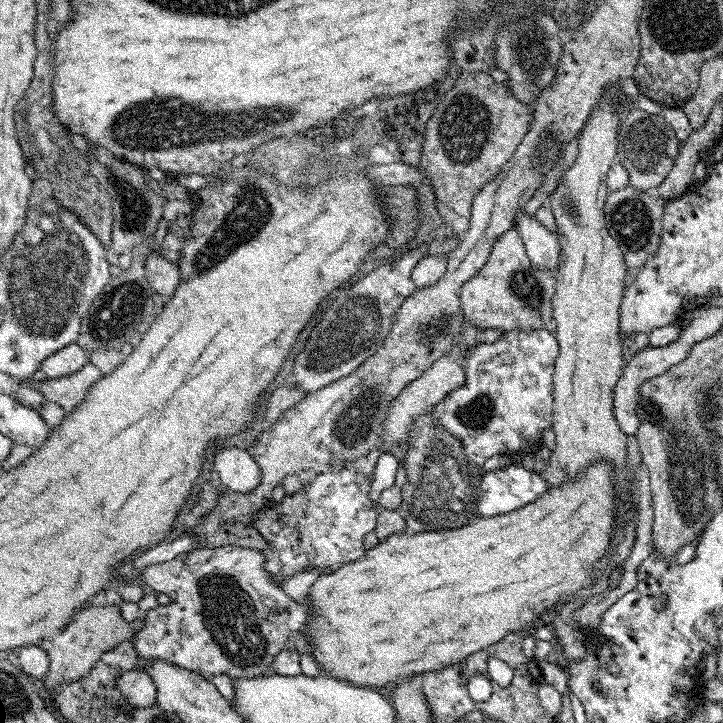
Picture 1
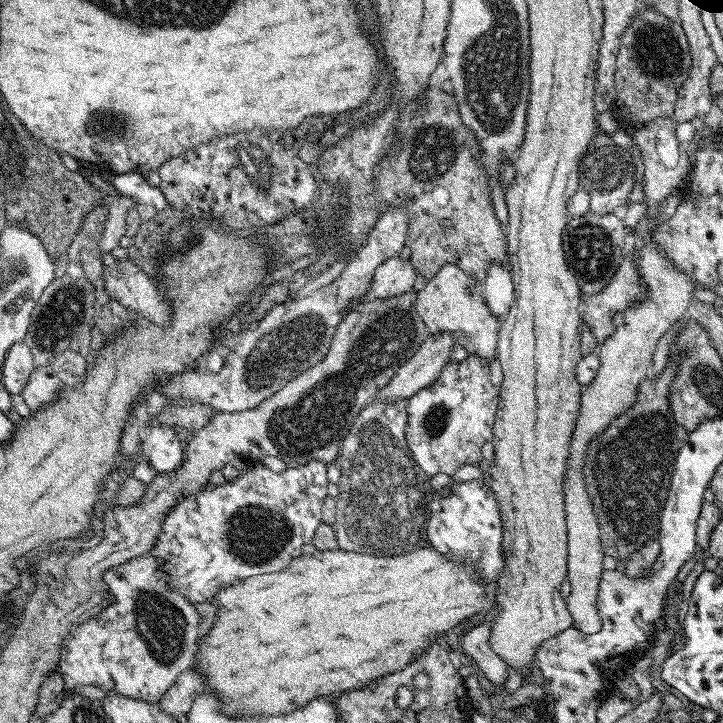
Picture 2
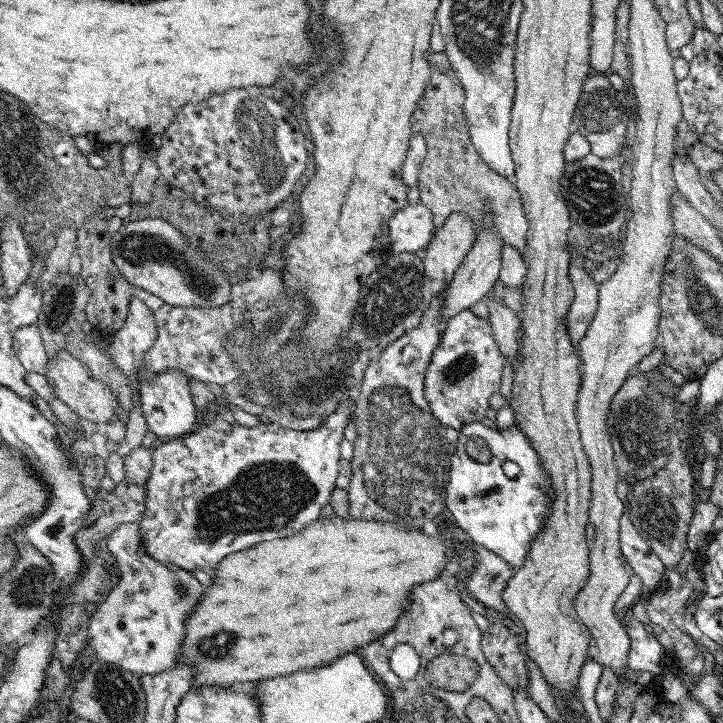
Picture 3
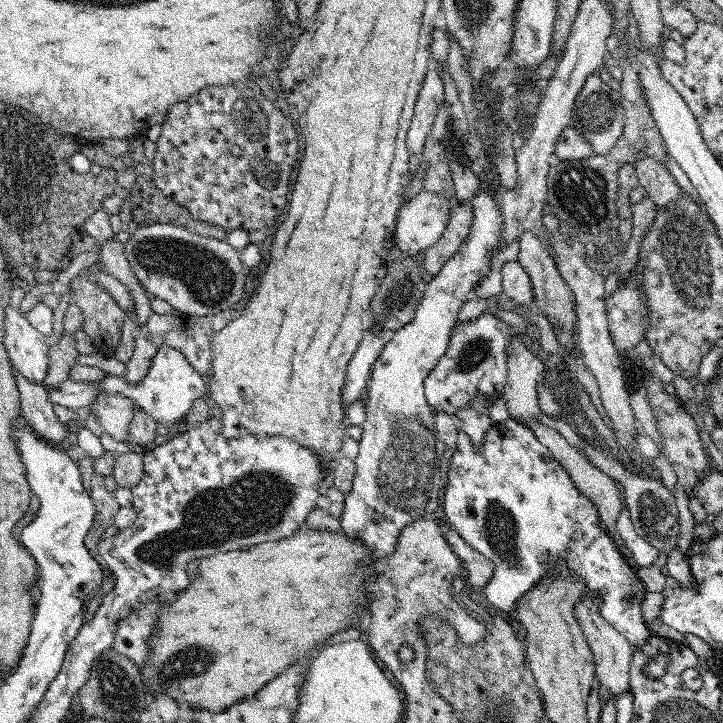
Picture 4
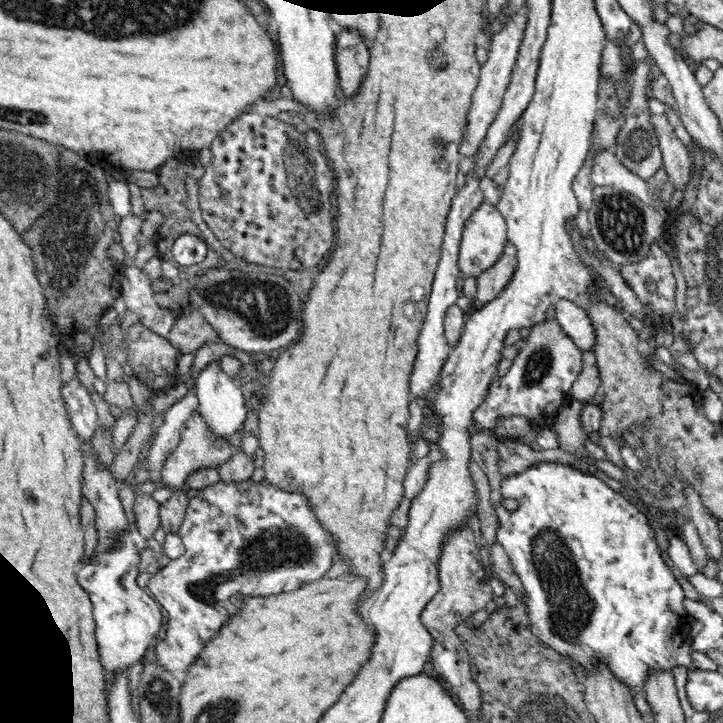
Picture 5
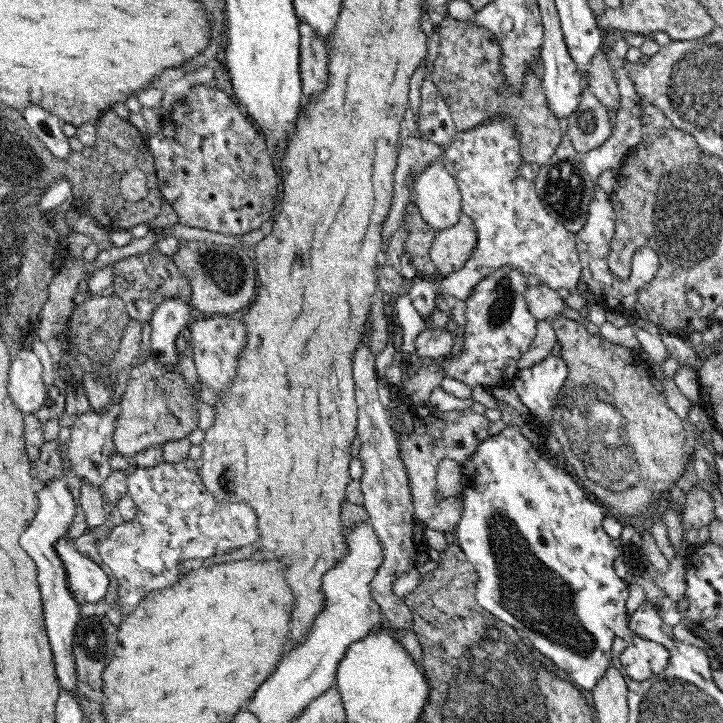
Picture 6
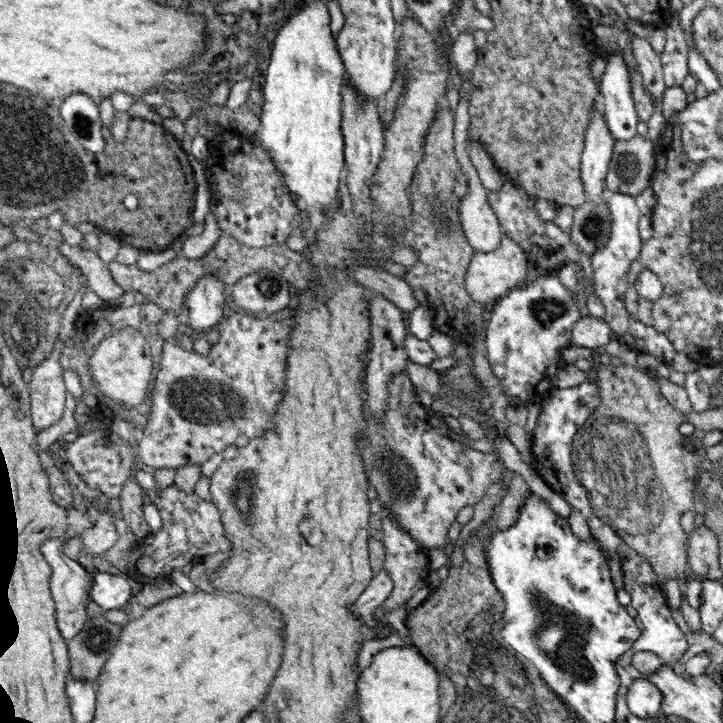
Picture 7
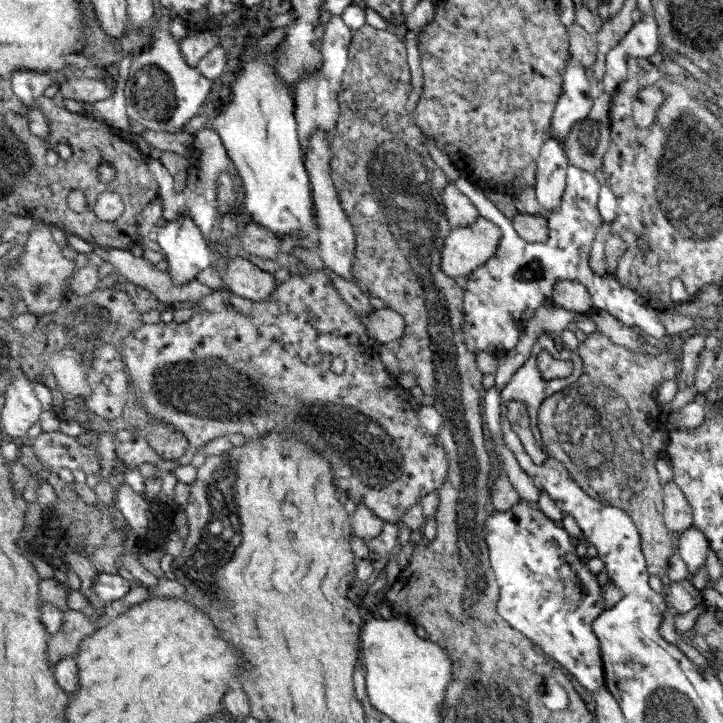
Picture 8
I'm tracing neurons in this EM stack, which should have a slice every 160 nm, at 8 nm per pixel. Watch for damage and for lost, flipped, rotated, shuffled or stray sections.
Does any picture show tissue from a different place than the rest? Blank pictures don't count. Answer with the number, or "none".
none

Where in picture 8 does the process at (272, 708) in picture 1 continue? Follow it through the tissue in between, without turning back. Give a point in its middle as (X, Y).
(407, 677)

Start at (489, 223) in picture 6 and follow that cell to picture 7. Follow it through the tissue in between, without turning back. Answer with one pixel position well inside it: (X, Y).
(547, 249)

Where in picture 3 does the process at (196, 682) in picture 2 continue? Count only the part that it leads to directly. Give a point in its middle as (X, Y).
(165, 691)

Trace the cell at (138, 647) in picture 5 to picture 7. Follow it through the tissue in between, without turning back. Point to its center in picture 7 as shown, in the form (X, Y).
(113, 592)

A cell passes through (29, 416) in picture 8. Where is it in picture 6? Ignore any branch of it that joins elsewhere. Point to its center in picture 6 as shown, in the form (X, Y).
(26, 373)

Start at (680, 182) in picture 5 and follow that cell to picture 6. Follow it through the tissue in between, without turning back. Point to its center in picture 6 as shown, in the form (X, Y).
(601, 83)

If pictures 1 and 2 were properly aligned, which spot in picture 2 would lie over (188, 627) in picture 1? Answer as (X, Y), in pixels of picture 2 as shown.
(117, 626)

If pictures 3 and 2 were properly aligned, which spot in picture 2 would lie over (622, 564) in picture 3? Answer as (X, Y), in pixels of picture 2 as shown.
(602, 615)

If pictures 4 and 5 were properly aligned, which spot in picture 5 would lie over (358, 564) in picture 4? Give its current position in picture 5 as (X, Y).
(411, 597)

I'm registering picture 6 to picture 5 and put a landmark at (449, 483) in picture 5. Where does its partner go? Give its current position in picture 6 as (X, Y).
(397, 450)

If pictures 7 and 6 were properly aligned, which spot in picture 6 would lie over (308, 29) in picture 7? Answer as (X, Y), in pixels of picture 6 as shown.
(262, 12)

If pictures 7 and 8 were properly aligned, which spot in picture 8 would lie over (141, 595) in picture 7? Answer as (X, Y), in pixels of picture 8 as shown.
(128, 587)

